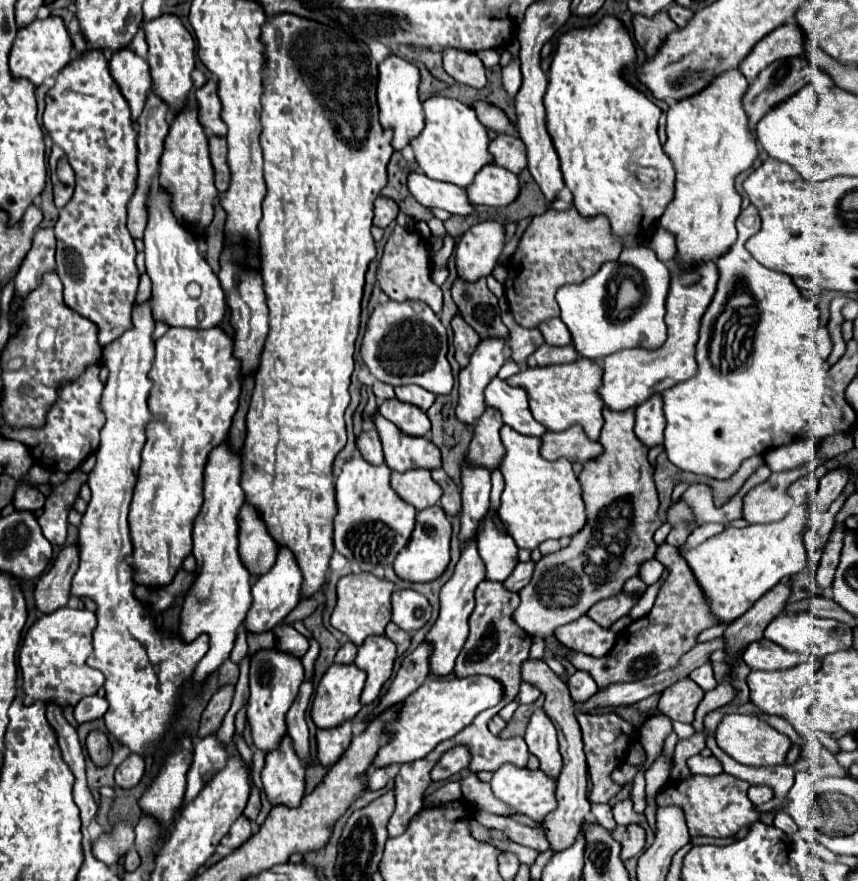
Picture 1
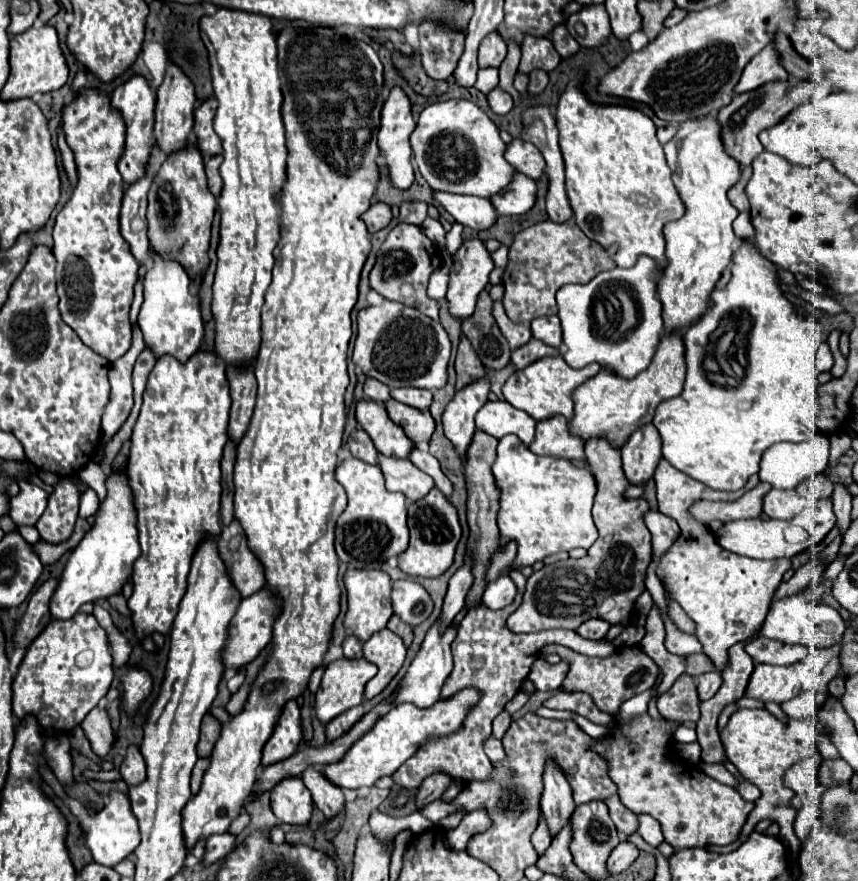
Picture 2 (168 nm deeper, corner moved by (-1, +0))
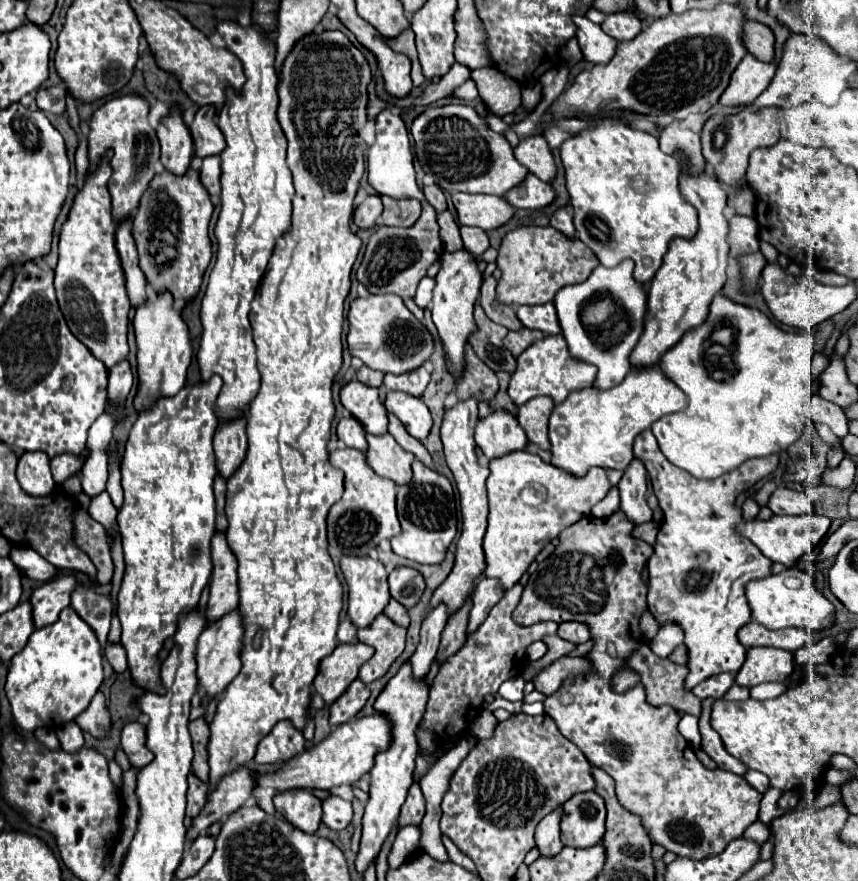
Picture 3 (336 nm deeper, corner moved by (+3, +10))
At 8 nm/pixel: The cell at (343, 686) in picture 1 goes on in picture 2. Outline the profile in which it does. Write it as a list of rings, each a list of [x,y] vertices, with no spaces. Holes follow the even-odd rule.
[[[340,658],[326,666],[322,684],[316,692],[316,716],[322,724],[328,724],[348,708],[358,706],[364,700],[364,686],[376,674],[376,666],[368,660]]]

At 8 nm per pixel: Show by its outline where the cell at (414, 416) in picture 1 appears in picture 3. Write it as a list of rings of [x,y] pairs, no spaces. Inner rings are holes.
[[[388,392],[384,406],[388,408],[388,412],[400,418],[400,422],[416,440],[424,440],[430,434],[432,416],[428,406],[420,398],[406,392]]]

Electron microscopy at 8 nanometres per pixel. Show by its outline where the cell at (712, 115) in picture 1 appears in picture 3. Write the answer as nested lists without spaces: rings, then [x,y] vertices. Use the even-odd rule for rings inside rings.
[[[706,170],[700,176],[680,174],[680,192],[698,212],[698,232],[692,240],[672,240],[668,254],[664,256],[662,268],[656,272],[648,288],[648,304],[644,318],[644,332],[632,350],[632,368],[648,368],[660,364],[660,358],[668,348],[678,344],[682,336],[698,328],[706,316],[712,298],[726,284],[728,266],[728,204],[726,190],[718,180]]]

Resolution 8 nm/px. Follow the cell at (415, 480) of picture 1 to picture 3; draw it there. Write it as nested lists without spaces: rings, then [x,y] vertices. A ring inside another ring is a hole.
[[[368,434],[368,450],[364,452],[366,464],[374,468],[374,472],[382,478],[388,478],[396,484],[408,484],[412,480],[412,468],[410,464],[414,462],[414,456],[410,452],[404,452],[400,444],[396,444],[392,434],[384,436],[374,436]]]

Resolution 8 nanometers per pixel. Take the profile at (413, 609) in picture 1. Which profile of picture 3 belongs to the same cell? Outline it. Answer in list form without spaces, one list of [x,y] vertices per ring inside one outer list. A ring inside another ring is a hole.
[[[398,566],[388,574],[390,584],[390,596],[398,600],[404,608],[412,608],[422,592],[424,592],[424,578],[418,570],[408,566]]]

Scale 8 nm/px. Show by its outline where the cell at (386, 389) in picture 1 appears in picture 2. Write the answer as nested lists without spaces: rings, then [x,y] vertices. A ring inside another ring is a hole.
[[[368,378],[364,384],[364,394],[372,398],[374,402],[388,402],[390,400],[390,388],[376,378]]]

